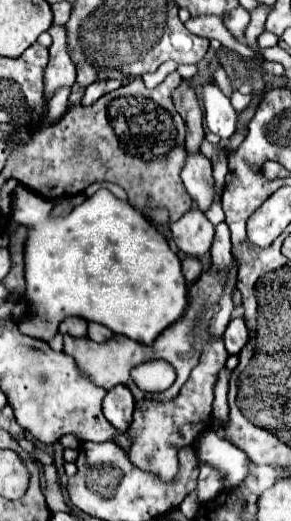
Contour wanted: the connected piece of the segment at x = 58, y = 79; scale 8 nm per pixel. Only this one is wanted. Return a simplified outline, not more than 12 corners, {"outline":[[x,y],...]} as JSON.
{"outline":[[50,26],[44,96],[76,82],[64,26]]}

